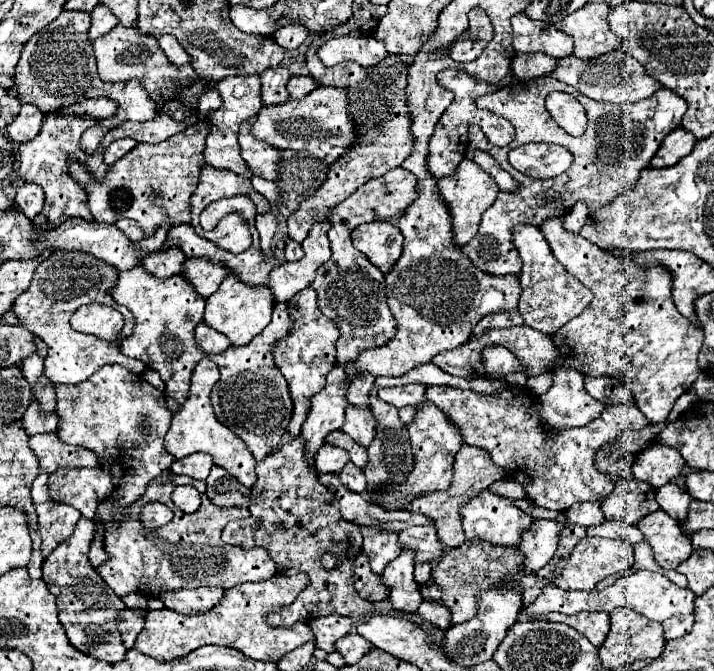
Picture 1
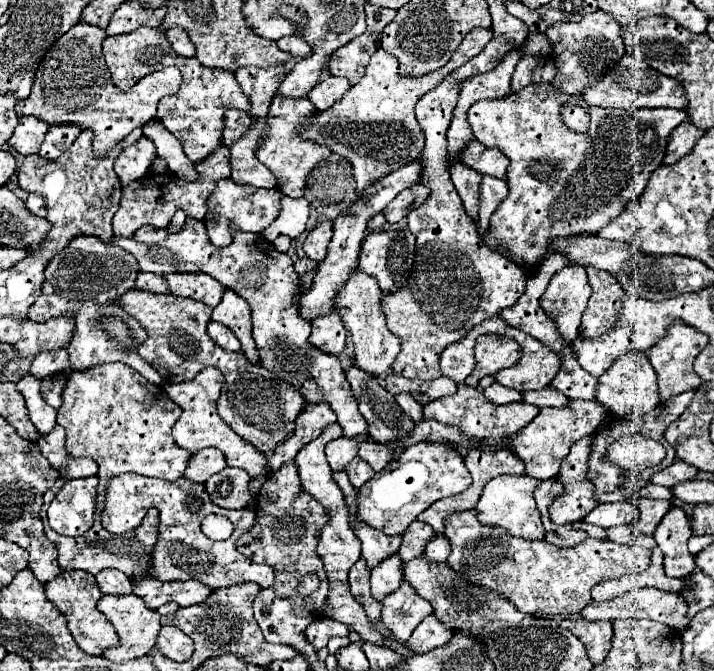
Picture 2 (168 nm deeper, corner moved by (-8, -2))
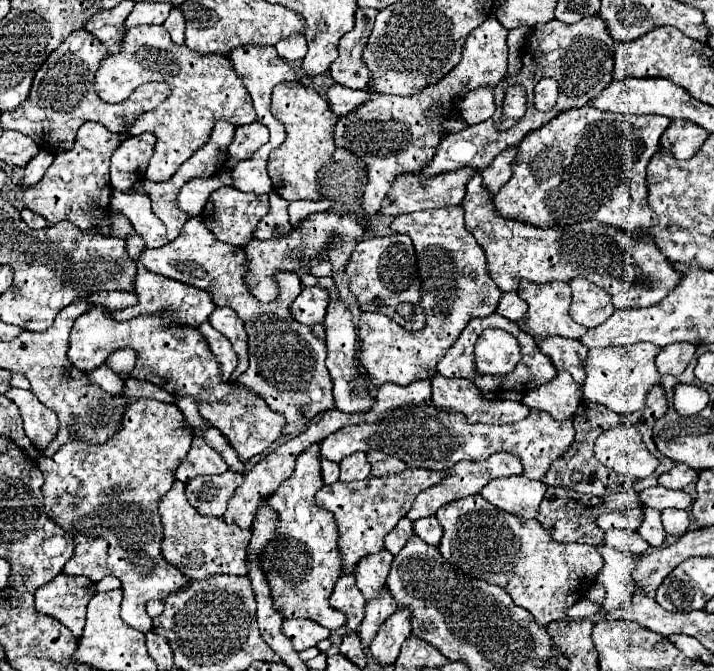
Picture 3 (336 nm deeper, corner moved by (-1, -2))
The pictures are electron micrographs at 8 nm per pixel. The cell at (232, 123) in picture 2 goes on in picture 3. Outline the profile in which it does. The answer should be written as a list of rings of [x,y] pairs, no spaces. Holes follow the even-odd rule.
[[[257,120],[253,124],[237,126],[235,138],[229,144],[229,156],[233,158],[233,162],[237,162],[241,158],[249,158],[249,154],[253,154],[267,140],[269,140],[269,130]]]

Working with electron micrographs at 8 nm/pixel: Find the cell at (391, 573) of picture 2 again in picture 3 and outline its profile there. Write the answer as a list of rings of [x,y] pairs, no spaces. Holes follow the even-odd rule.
[[[383,586],[377,594],[377,598],[367,600],[365,604],[365,618],[359,626],[359,636],[363,640],[363,646],[369,646],[373,640],[373,634],[379,630],[381,622],[385,622],[385,618],[389,618],[389,614],[393,614],[393,610],[397,610],[397,602],[393,600],[391,592],[387,586]]]

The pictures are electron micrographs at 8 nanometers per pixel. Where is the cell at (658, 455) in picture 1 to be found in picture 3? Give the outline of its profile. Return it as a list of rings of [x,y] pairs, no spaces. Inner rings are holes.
[[[677,464],[673,466],[669,472],[663,472],[659,476],[659,486],[665,488],[673,488],[673,490],[681,490],[685,488],[689,482],[693,482],[697,478],[697,472],[685,464]]]

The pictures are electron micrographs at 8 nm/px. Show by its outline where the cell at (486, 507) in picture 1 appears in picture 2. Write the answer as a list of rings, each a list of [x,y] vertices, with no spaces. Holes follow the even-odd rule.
[[[526,474],[522,476],[498,476],[492,478],[486,486],[484,492],[476,504],[478,510],[478,520],[482,524],[492,524],[492,526],[500,526],[504,530],[508,530],[514,536],[526,538],[526,540],[536,540],[536,538],[544,538],[544,526],[540,520],[540,512],[536,508],[534,502],[534,490],[540,484],[540,480],[536,478],[528,478]]]

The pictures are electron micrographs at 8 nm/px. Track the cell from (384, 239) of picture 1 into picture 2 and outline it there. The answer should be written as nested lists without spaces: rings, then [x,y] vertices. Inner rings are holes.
[[[370,232],[360,250],[360,270],[364,274],[370,274],[378,280],[378,286],[382,292],[396,292],[398,288],[406,286],[406,278],[410,276],[412,264],[414,264],[414,236],[406,232]]]

